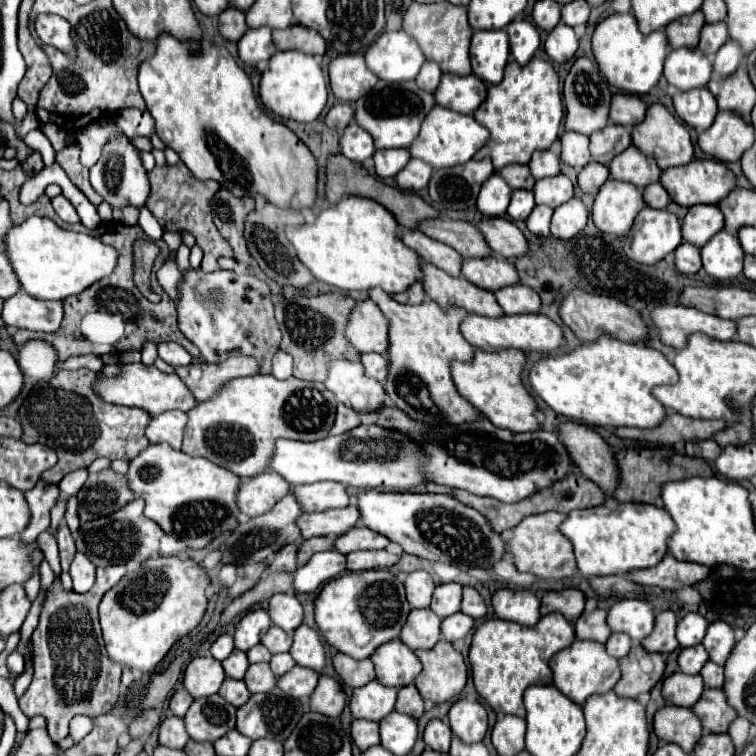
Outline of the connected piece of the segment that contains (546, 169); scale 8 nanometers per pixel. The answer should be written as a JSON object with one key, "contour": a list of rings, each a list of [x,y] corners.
{"contour":[[[538,150],[532,154],[532,160],[528,166],[532,170],[532,176],[540,180],[546,176],[556,176],[560,172],[560,158],[550,150]]]}

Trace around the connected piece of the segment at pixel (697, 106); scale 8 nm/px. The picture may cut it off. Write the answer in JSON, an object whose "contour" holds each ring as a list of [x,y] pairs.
{"contour":[[[694,88],[694,90],[678,90],[674,94],[674,110],[676,114],[698,132],[712,126],[718,106],[708,88]]]}

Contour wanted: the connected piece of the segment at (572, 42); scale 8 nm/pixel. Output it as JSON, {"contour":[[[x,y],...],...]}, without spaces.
{"contour":[[[560,22],[546,38],[546,54],[554,60],[554,62],[566,62],[570,60],[576,50],[578,50],[578,38],[574,34],[574,30],[570,26],[566,26],[564,22]]]}

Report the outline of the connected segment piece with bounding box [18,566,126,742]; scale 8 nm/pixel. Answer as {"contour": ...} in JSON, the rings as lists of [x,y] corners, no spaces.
{"contour":[[[106,566],[98,568],[96,586],[90,592],[78,594],[74,590],[64,592],[58,584],[50,588],[40,624],[32,634],[32,662],[34,662],[34,678],[30,688],[18,700],[20,710],[32,716],[44,716],[48,724],[48,734],[54,742],[60,742],[68,736],[70,720],[78,714],[100,716],[108,714],[118,700],[118,686],[122,668],[112,664],[98,624],[98,604],[102,596],[116,586],[126,574],[124,566]]]}

